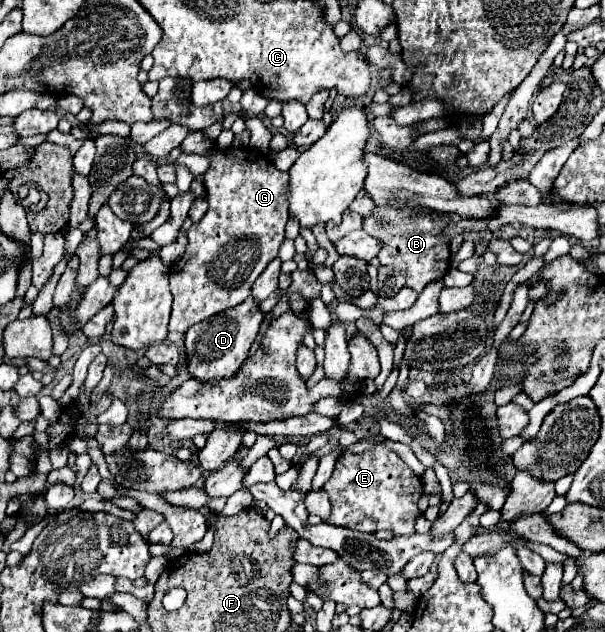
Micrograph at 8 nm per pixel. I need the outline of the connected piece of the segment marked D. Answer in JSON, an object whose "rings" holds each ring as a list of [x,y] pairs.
{"rings":[[[249,297],[241,305],[193,325],[185,335],[189,373],[195,379],[205,379],[205,381],[217,379],[217,377],[229,377],[237,373],[237,369],[243,365],[243,361],[249,355],[249,349],[259,333],[263,319],[265,319],[265,313],[261,313],[259,301]]]}

